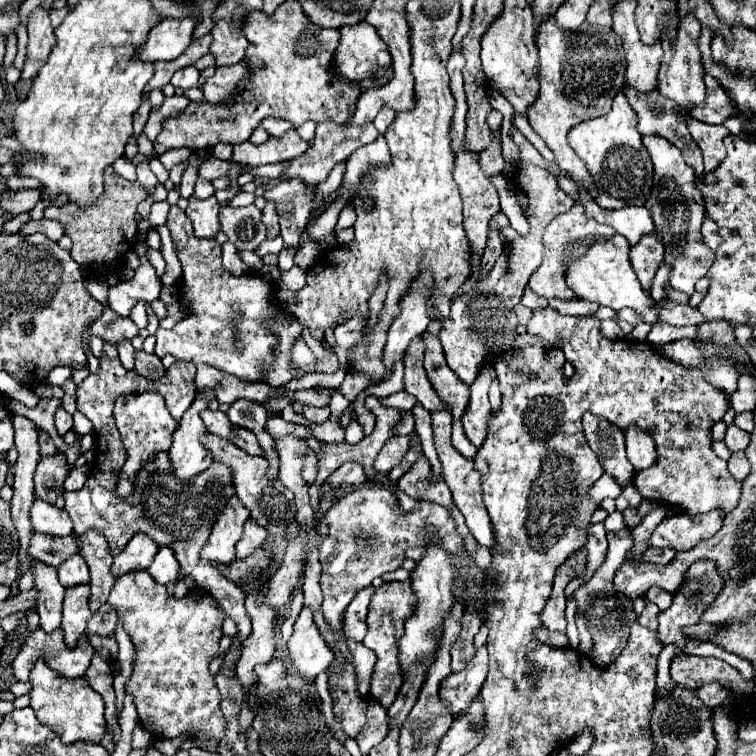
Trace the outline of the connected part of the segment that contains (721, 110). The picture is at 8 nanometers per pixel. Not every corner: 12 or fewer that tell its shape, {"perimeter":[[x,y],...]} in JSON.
{"perimeter":[[706,75],[704,103],[690,107],[698,121],[718,125],[734,103],[716,79]]}

